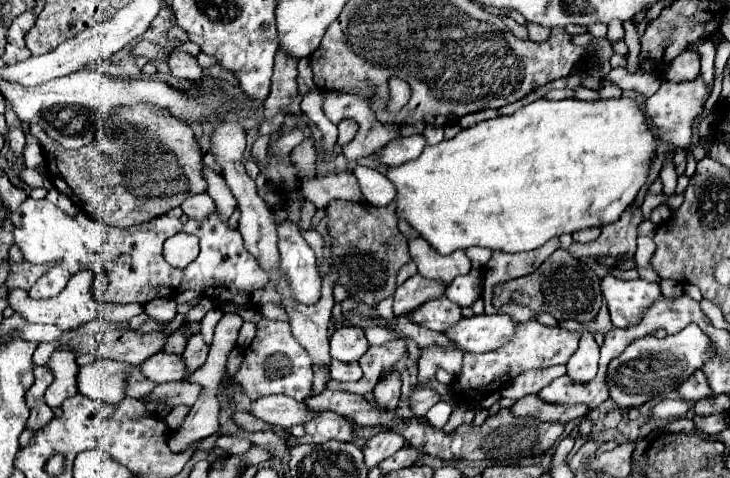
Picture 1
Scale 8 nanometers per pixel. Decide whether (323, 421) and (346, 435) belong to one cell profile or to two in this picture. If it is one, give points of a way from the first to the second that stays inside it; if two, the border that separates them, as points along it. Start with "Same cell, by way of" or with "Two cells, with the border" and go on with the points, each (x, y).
Same cell, by way of (344, 424)

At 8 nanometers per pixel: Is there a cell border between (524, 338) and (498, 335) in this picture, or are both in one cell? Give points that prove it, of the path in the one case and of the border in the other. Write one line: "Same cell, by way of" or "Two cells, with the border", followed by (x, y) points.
Two cells, with the border (465, 353), (493, 352), (509, 344), (510, 340), (514, 339), (519, 323)

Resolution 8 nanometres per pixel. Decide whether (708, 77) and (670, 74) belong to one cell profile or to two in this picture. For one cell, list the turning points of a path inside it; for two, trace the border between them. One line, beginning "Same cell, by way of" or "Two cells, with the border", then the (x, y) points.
Two cells, with the border (690, 49), (698, 51), (700, 53), (700, 76)

